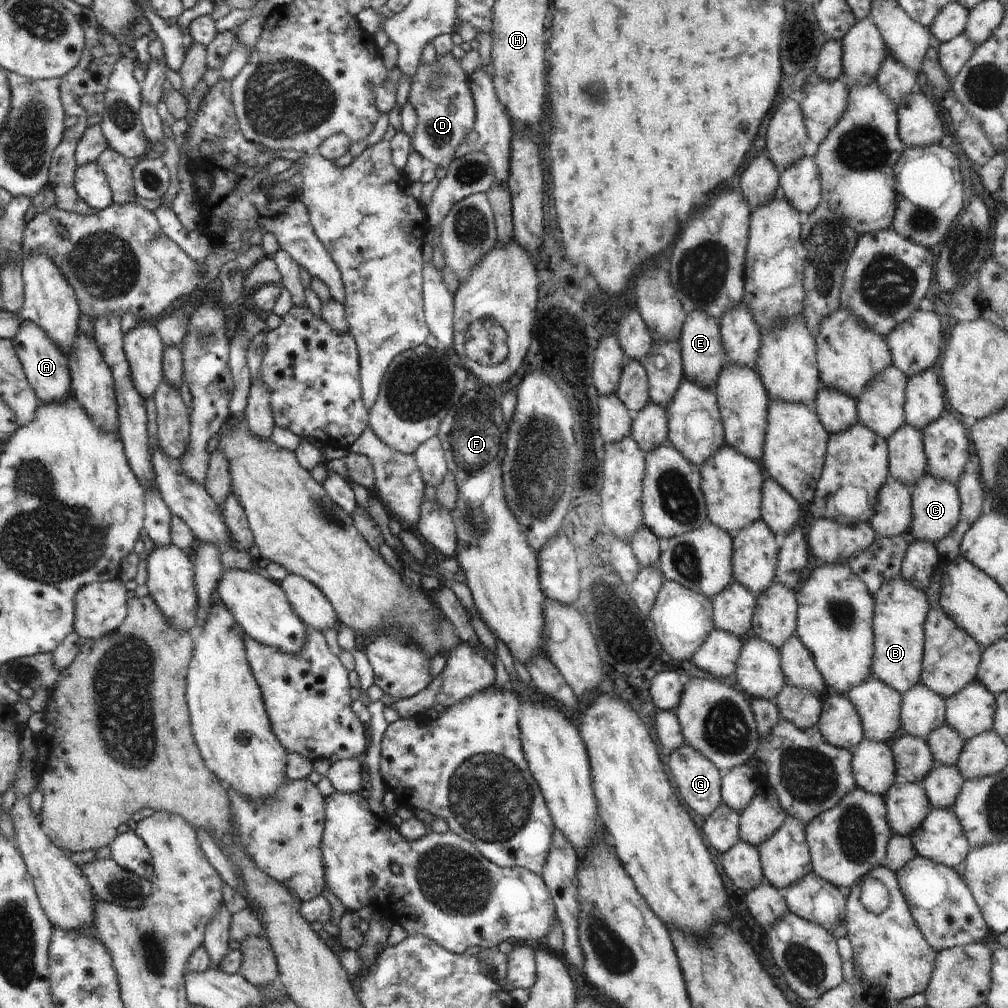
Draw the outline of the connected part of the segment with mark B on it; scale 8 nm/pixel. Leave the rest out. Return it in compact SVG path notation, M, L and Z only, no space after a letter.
M902 576L890 579L874 596L874 656L872 676L893 688L901 696L920 683L924 646L924 623L928 602L924 591Z

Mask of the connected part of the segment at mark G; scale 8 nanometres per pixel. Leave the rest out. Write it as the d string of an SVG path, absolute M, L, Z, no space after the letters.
M688 744L668 752L670 770L684 802L700 814L710 816L723 802L720 772L708 758Z

